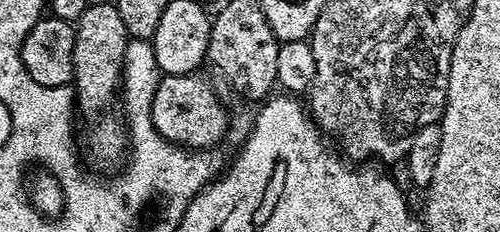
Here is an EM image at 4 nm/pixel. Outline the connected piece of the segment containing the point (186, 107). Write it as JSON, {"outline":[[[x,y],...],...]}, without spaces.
{"outline":[[[164,75],[153,94],[151,121],[155,132],[170,144],[181,144],[192,150],[211,150],[223,140],[227,132],[227,112],[215,92],[199,77]]]}

